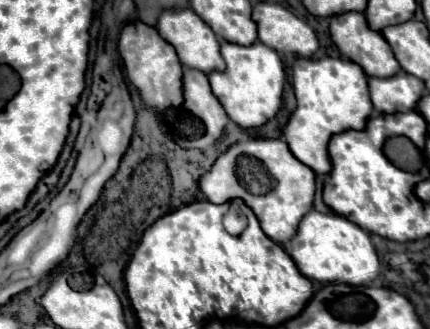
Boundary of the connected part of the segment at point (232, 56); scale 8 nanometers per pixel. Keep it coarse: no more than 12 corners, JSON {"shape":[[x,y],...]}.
{"shape":[[221,42],[227,68],[207,74],[241,128],[281,108],[285,72],[263,42]]}

